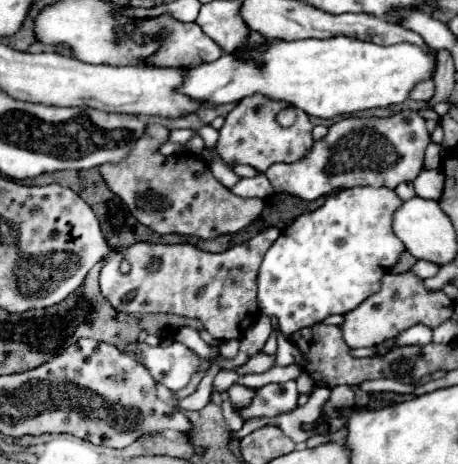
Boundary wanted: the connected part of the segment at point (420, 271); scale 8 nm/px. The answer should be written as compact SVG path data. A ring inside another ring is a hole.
M417 261L409 271L415 273L417 277L421 277L421 279L429 279L429 277L437 275L439 267L435 263L429 263L429 261Z

